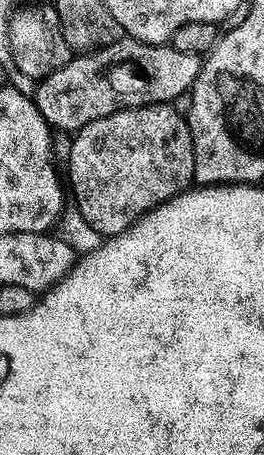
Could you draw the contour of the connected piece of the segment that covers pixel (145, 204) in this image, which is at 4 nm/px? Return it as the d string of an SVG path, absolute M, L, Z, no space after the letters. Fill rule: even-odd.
M155 102L152 106L115 110L80 127L71 139L67 186L73 189L71 198L78 212L102 236L123 232L147 211L190 189L193 182L193 137L186 115L173 104Z

